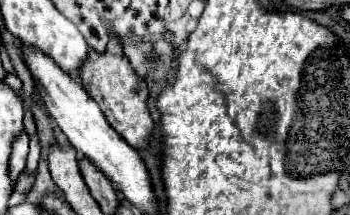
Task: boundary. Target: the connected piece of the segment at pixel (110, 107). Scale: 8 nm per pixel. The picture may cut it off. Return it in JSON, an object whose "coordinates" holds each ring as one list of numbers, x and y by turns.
{"coordinates":[[116,38,110,40,104,54,88,50,88,60,86,60,86,66,82,66,80,78,82,78,84,90,102,108,110,126,136,150,148,150,150,148,148,142,156,126,148,110,148,88,130,68,130,62,124,56,122,46]]}

